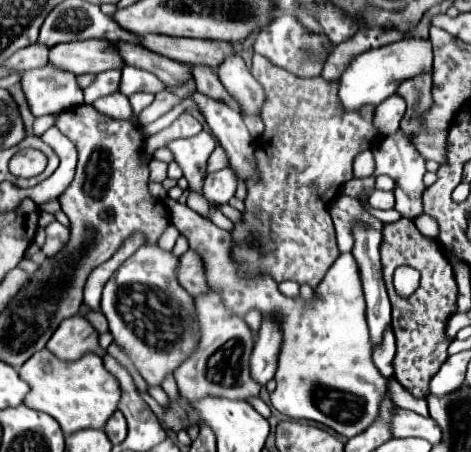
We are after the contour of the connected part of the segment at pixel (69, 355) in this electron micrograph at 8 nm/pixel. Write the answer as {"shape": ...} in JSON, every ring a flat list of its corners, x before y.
{"shape":[[83,316,63,320,47,342,47,350,61,360,79,360,87,352,105,354,99,346,99,332]]}

